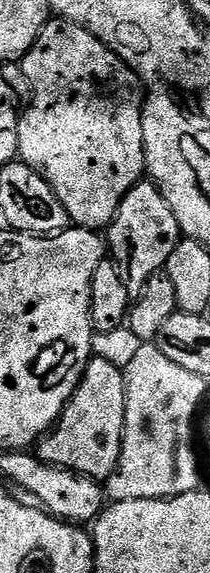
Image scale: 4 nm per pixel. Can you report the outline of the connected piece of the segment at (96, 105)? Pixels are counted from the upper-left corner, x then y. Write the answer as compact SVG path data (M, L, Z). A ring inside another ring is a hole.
M51 21L39 34L39 40L32 45L29 54L21 60L23 75L31 82L31 91L35 96L31 99L31 108L22 112L19 120L19 159L28 163L31 168L40 175L57 193L61 205L65 205L67 216L76 227L88 229L103 229L119 211L123 198L135 188L136 183L144 178L147 166L147 147L143 144L143 99L141 98L141 84L139 76L93 33L89 33L84 27L78 27L75 23L66 21Z

